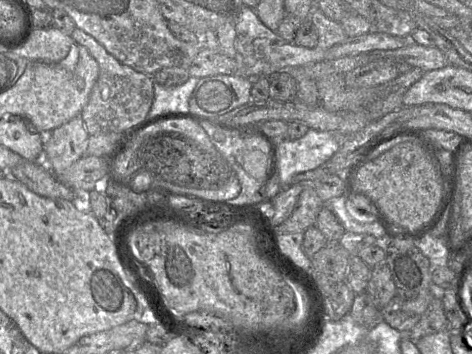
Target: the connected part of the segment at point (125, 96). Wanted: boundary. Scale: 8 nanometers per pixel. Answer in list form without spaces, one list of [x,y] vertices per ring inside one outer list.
[[[78,27],[73,30],[71,36],[78,44],[87,48],[99,65],[98,78],[81,113],[88,134],[91,136],[110,132],[121,133],[149,117],[148,113],[154,100],[153,76],[121,63],[95,38]]]

